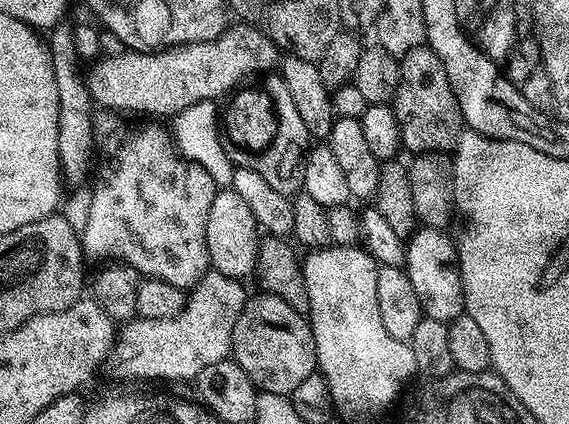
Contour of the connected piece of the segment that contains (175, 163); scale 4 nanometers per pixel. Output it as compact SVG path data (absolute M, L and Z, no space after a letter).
M104 114L94 128L98 148L104 151L104 177L92 192L90 218L86 218L82 247L89 257L117 258L134 266L141 277L191 290L210 271L206 218L210 214L210 202L214 202L218 191L214 178L210 178L202 166L180 156L165 127L144 128L137 136L124 136L120 120L119 115Z

